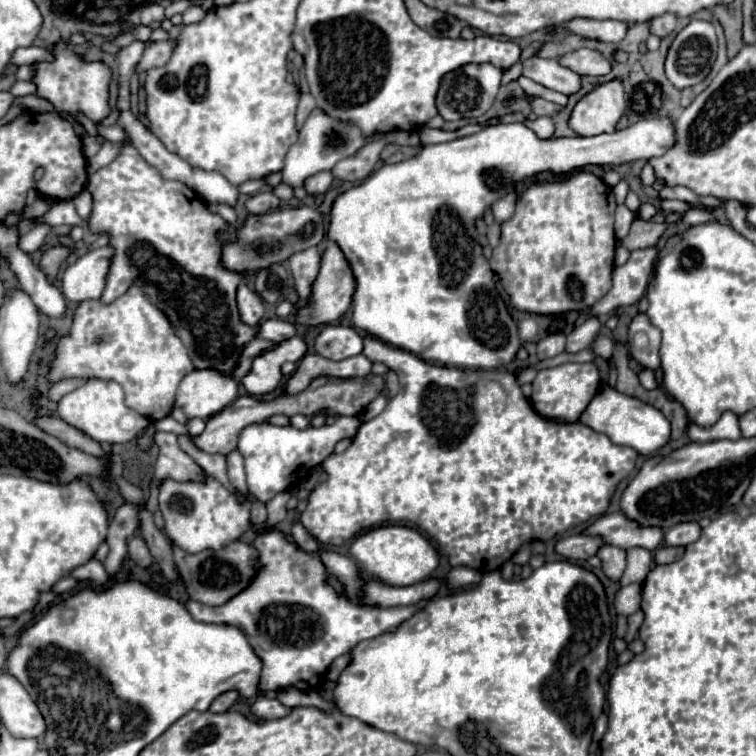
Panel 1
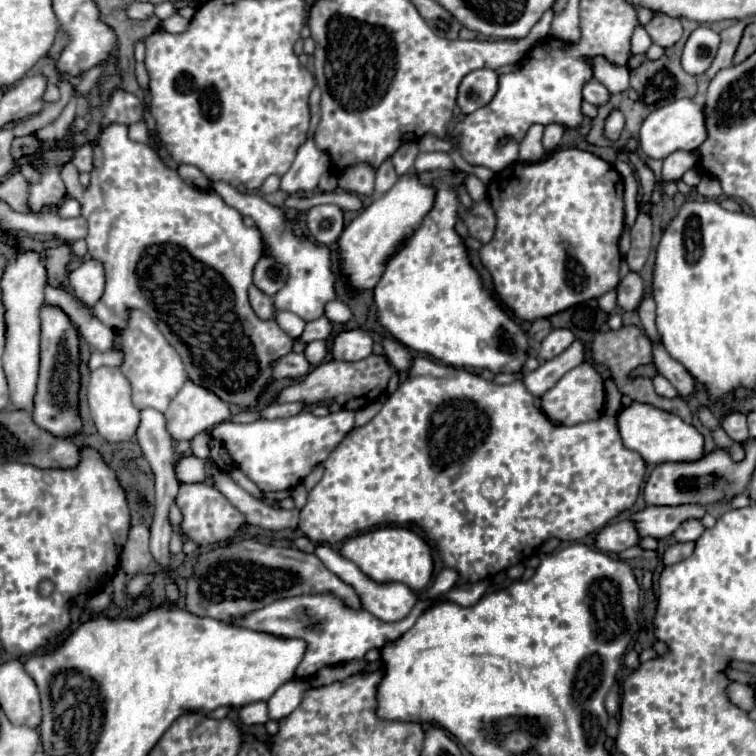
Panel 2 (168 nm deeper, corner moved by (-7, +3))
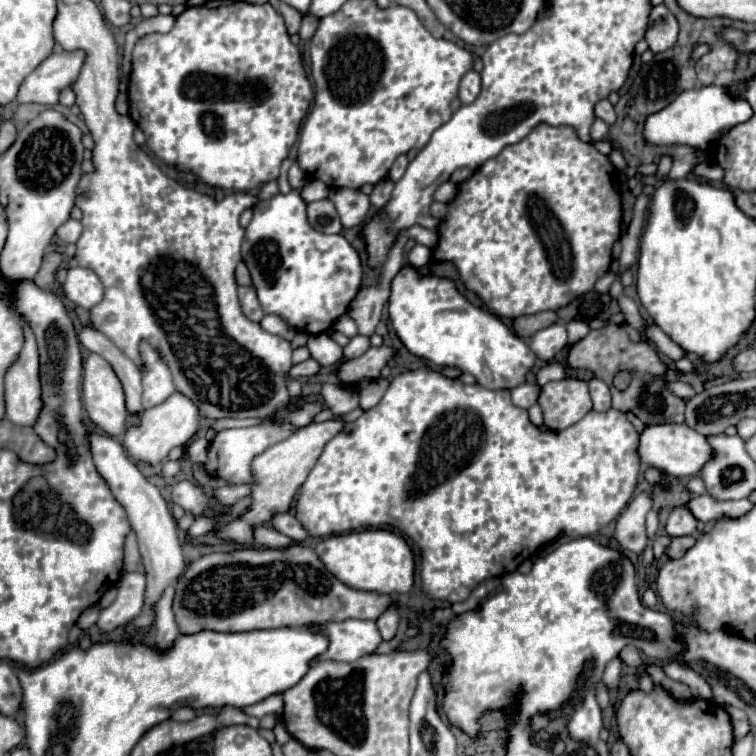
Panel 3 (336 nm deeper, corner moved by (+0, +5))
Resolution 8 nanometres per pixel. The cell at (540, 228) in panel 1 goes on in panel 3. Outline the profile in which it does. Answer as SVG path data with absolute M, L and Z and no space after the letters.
M539 124L525 140L505 148L497 158L487 160L481 168L475 170L475 174L465 180L459 186L459 192L455 200L449 204L447 218L443 220L439 228L439 244L433 248L433 260L453 260L457 264L457 270L461 274L461 280L469 290L473 290L483 304L497 316L501 318L519 318L525 314L537 314L543 310L559 310L567 306L571 300L577 296L583 296L587 292L593 292L595 282L607 274L609 264L611 264L611 248L613 242L621 234L621 194L619 194L619 172L617 168L609 162L607 156L603 156L593 144L581 142L573 128L569 126L549 126L549 124Z

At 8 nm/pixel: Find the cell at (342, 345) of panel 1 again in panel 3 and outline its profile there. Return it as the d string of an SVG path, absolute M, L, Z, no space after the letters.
M357 334L357 336L353 336L353 338L349 340L349 344L343 348L343 354L345 354L345 358L357 358L357 356L365 354L367 348L369 348L369 338Z

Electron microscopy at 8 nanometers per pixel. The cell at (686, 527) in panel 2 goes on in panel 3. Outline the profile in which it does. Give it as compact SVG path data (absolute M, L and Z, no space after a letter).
M673 508L667 520L667 534L669 536L691 536L697 532L697 520L695 516L685 508Z

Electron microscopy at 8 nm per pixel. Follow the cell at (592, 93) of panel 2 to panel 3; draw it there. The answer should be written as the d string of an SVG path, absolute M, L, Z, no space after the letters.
M603 98L603 100L599 100L597 104L595 104L595 116L597 118L601 118L603 122L607 122L607 124L613 124L615 122L615 110L613 110L613 104L607 100L607 98Z

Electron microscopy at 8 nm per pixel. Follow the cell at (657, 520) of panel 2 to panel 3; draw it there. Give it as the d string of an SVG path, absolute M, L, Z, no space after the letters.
M709 494L695 496L687 502L687 508L691 510L691 514L701 522L719 520L719 518L725 518L725 516L737 518L737 516L743 516L745 512L749 512L751 506L753 504L747 498L733 500L733 502L721 502L721 500L715 500L713 496L709 496Z

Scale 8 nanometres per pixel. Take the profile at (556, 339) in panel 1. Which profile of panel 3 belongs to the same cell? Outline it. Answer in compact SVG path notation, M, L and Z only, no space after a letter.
M555 322L549 328L543 328L531 338L531 350L543 362L553 360L555 354L565 346L567 346L567 330L565 330L565 324L561 322Z

